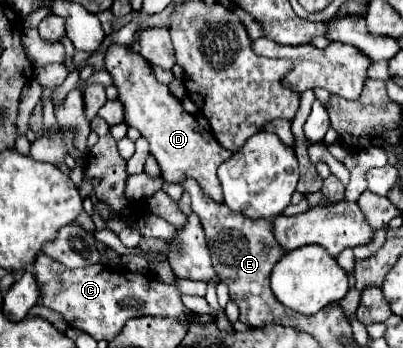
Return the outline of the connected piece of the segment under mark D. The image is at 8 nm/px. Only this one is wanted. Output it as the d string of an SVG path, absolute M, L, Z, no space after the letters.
M110 45L106 51L106 71L114 77L114 85L120 91L120 101L126 109L126 123L136 127L142 137L148 139L150 153L158 159L164 181L182 185L188 177L192 177L206 197L222 203L222 189L218 185L216 169L232 153L224 149L210 131L202 129L194 115L184 111L182 103L170 95L166 85L156 81L154 73L138 53L124 45Z

